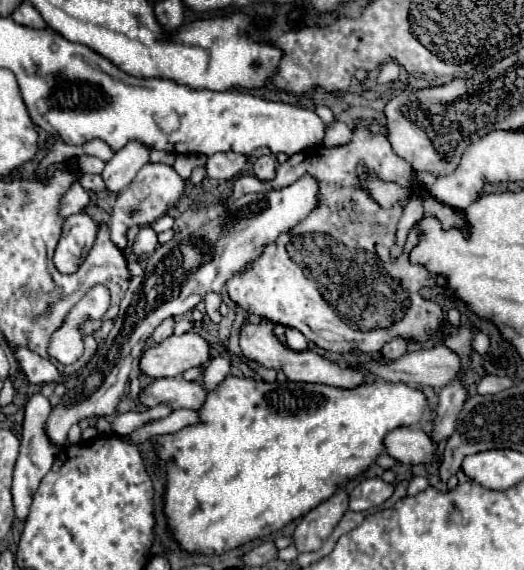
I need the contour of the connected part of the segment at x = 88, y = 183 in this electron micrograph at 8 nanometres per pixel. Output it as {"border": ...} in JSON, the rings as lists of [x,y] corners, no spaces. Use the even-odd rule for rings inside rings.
{"border":[[[80,175],[80,185],[88,191],[104,191],[104,181],[100,175]]]}

